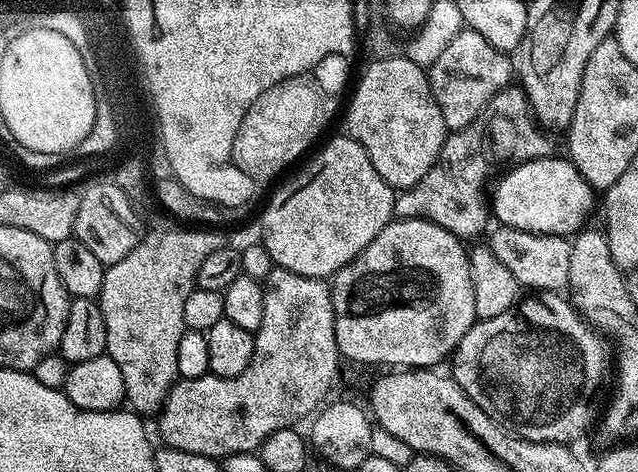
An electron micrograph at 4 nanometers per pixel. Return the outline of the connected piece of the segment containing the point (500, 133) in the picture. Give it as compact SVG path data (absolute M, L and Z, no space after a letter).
M515 84L505 87L501 92L497 92L497 96L488 100L485 108L481 108L479 115L468 126L448 133L433 168L429 168L429 172L425 172L425 176L421 176L417 184L413 184L396 197L394 217L396 219L424 218L445 228L451 234L455 234L460 240L477 237L483 229L484 231L488 229L489 198L488 195L483 195L483 184L487 177L498 166L510 168L518 166L521 162L552 157L556 153L555 142L546 133L548 131L544 129L534 111L531 110L526 91Z

